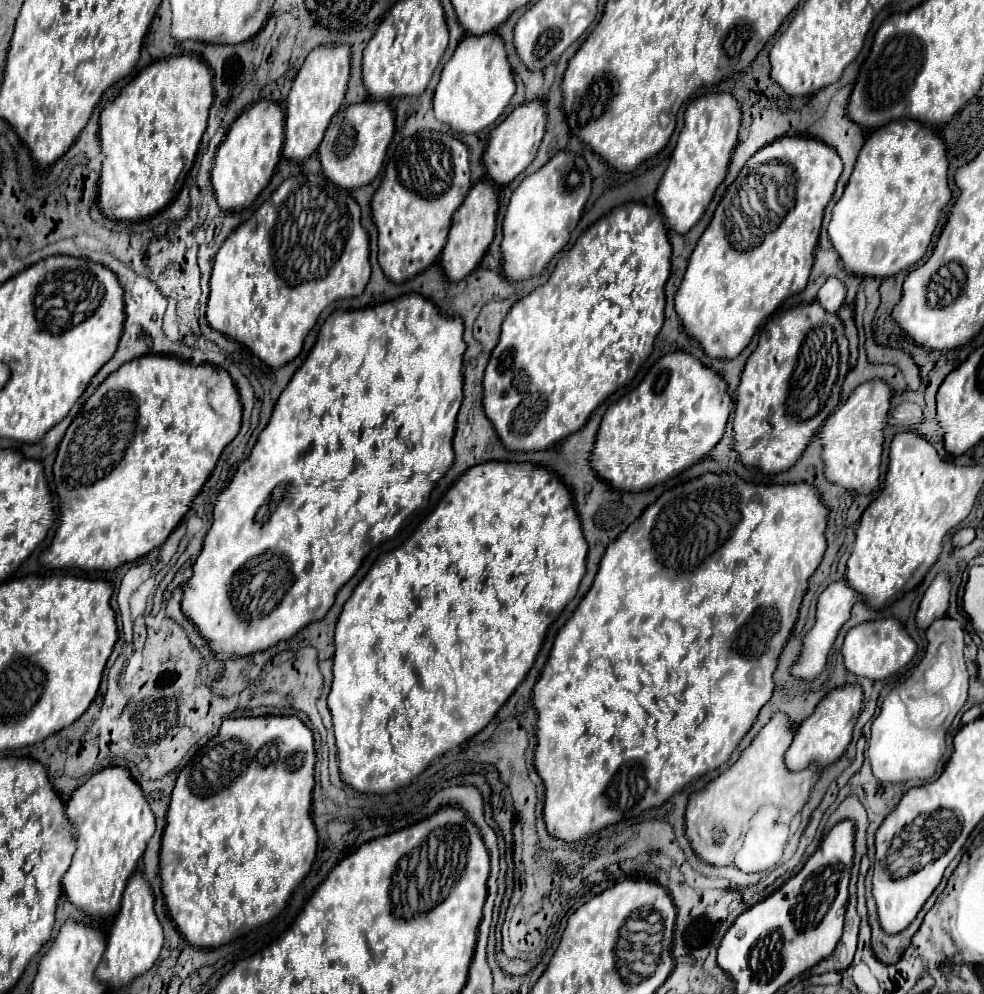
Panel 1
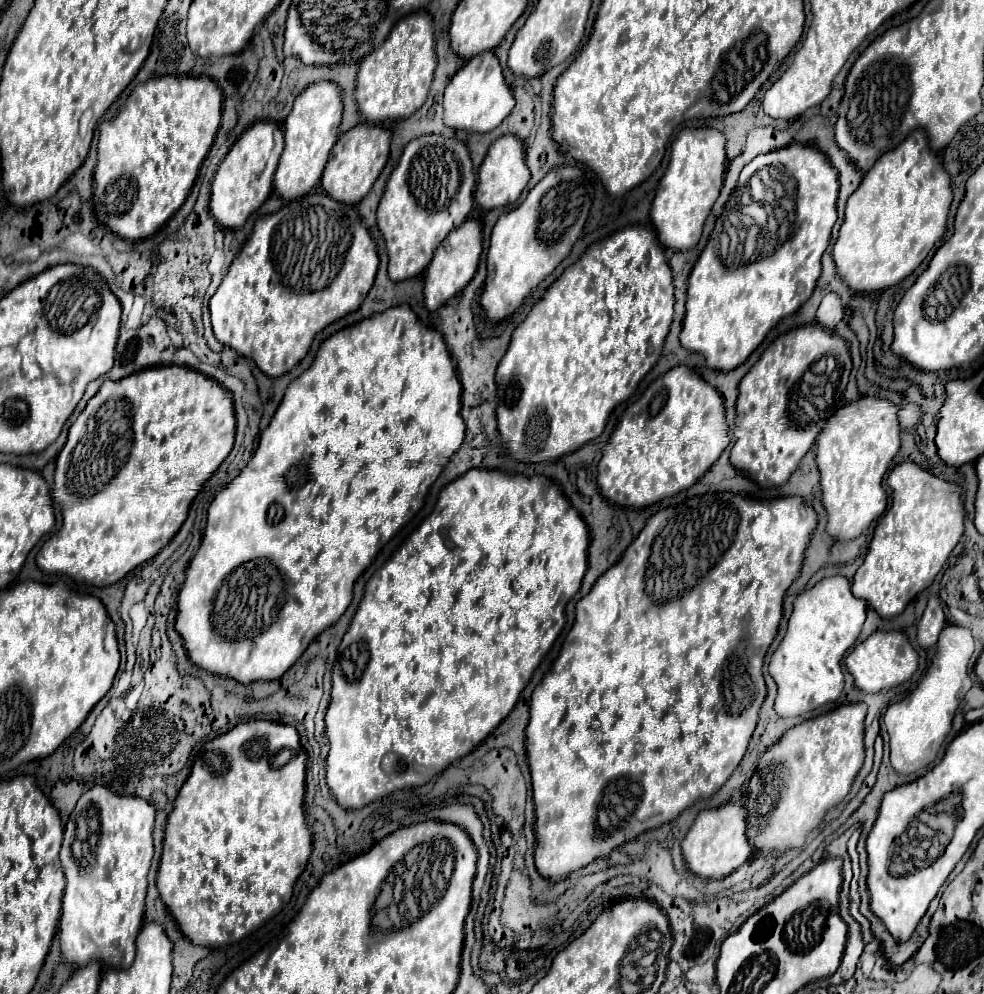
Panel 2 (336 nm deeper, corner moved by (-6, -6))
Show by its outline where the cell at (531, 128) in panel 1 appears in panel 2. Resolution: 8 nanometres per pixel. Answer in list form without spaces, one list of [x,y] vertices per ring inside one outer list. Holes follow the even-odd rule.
[[[511,134],[501,136],[491,144],[491,148],[481,164],[481,182],[475,190],[475,200],[483,210],[493,210],[493,208],[513,204],[519,198],[519,194],[525,190],[529,180],[531,180],[531,172],[525,162],[523,140],[519,140],[517,136],[511,136]]]

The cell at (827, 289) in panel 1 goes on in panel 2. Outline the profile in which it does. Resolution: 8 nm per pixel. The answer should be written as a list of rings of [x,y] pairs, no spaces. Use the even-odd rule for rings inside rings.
[[[829,292],[821,300],[821,306],[817,310],[817,322],[819,322],[819,326],[823,326],[827,330],[833,330],[841,322],[843,314],[845,314],[845,308],[843,308],[843,302],[841,302],[839,294]]]

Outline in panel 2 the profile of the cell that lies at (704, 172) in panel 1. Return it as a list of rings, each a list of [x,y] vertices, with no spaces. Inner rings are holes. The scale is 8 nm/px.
[[[685,128],[679,132],[671,144],[669,168],[659,182],[651,206],[651,220],[657,228],[659,240],[665,246],[675,250],[689,250],[699,242],[705,218],[721,194],[725,168],[725,136],[717,128]]]

